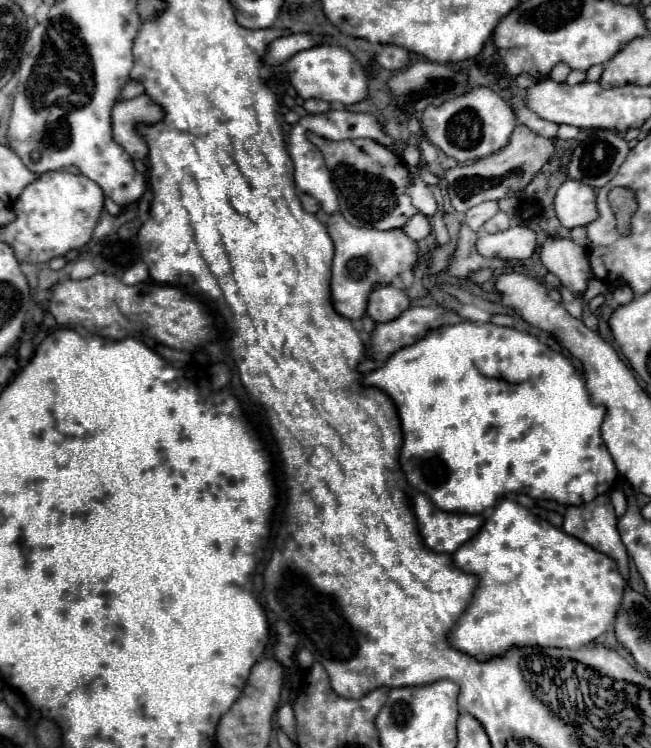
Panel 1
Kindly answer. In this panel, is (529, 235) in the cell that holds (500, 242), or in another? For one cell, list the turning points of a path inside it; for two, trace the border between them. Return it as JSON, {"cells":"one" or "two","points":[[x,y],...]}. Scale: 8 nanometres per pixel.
{"cells":"one","points":[[516,237]]}

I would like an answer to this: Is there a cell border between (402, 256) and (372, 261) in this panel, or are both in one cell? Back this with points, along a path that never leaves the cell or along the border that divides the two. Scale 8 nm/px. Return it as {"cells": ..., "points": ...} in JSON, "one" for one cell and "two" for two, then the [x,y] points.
{"cells":"one","points":[[387,254]]}

